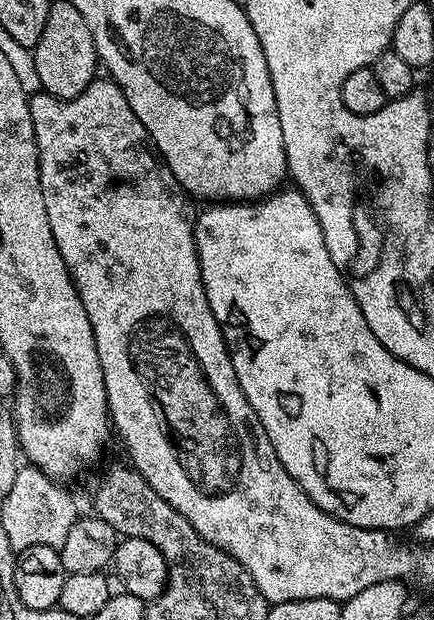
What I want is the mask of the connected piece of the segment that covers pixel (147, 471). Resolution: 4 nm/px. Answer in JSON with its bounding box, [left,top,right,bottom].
[30,79,338,603]

